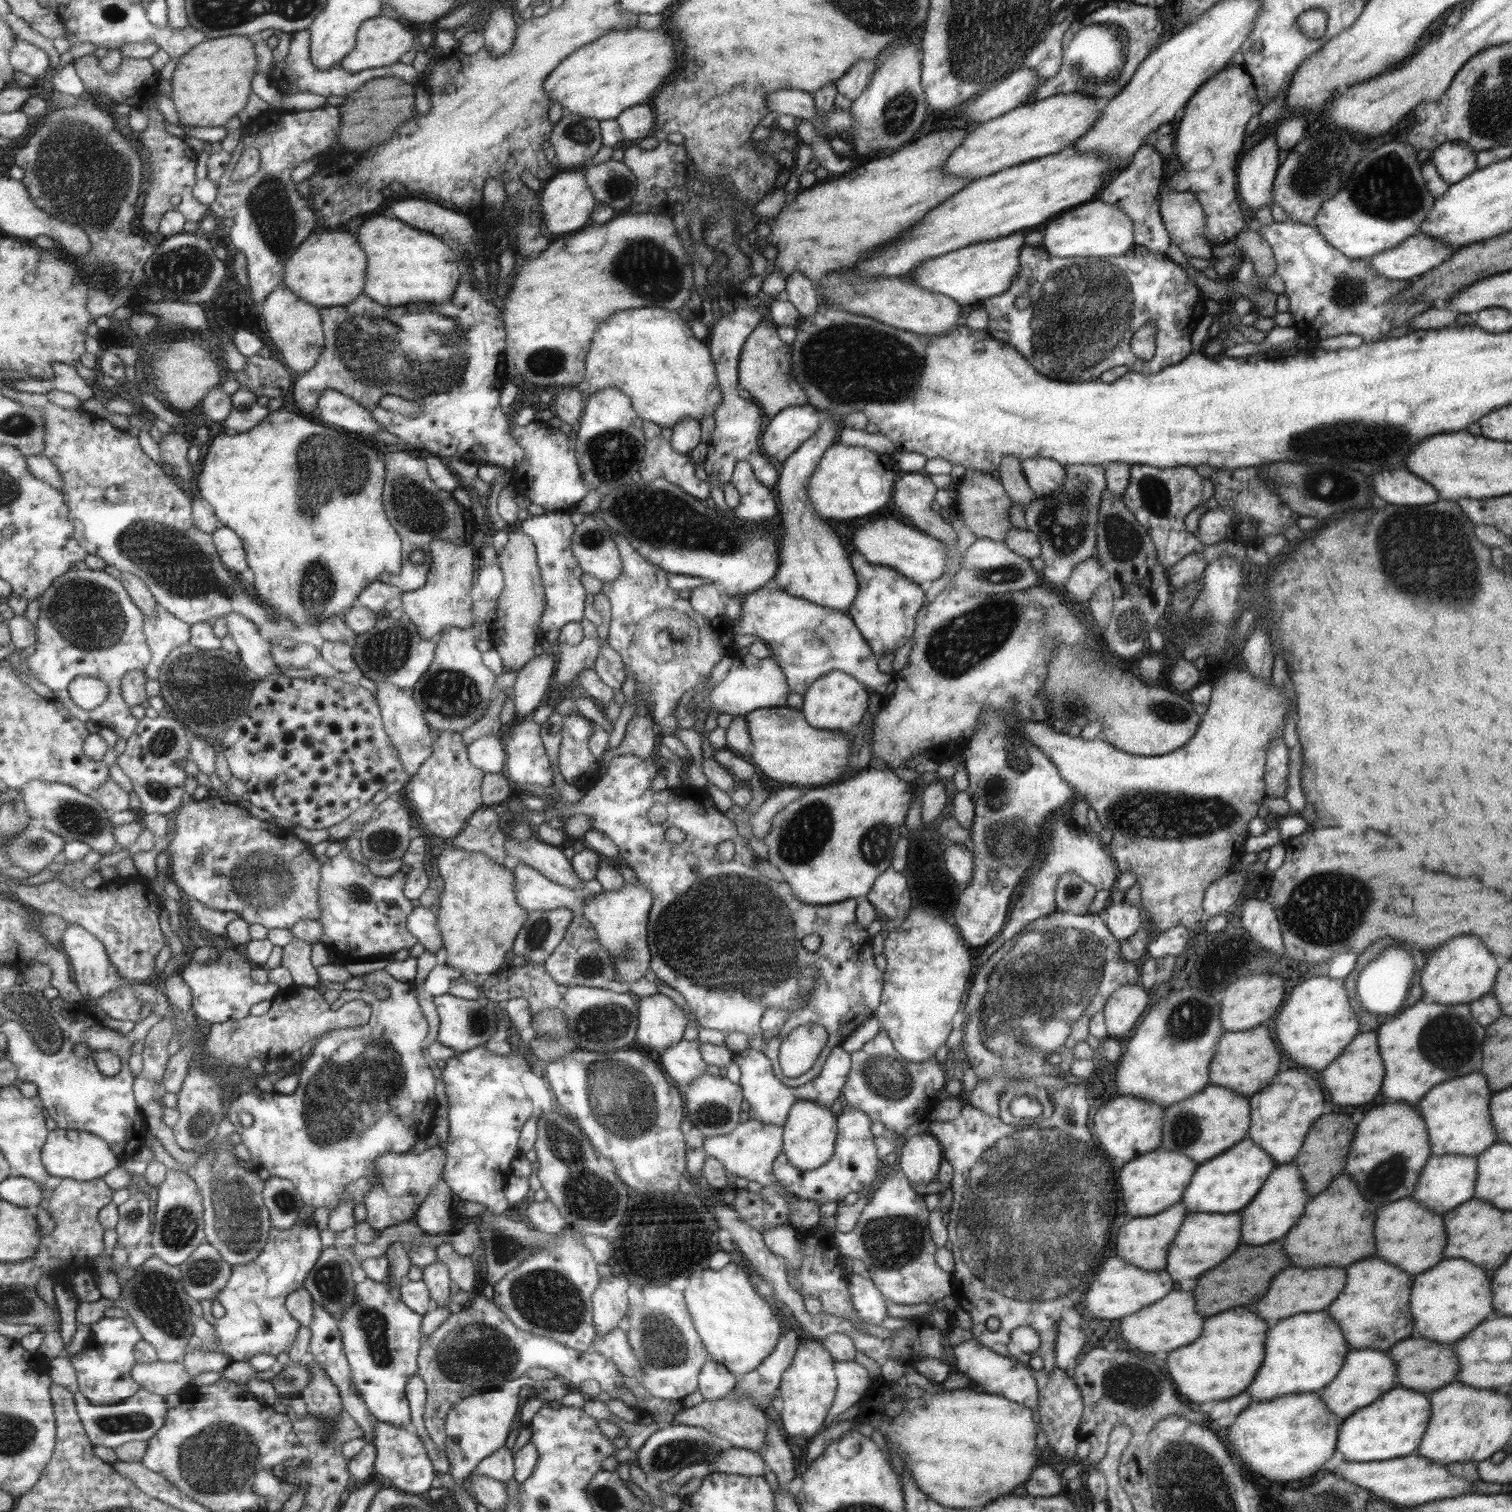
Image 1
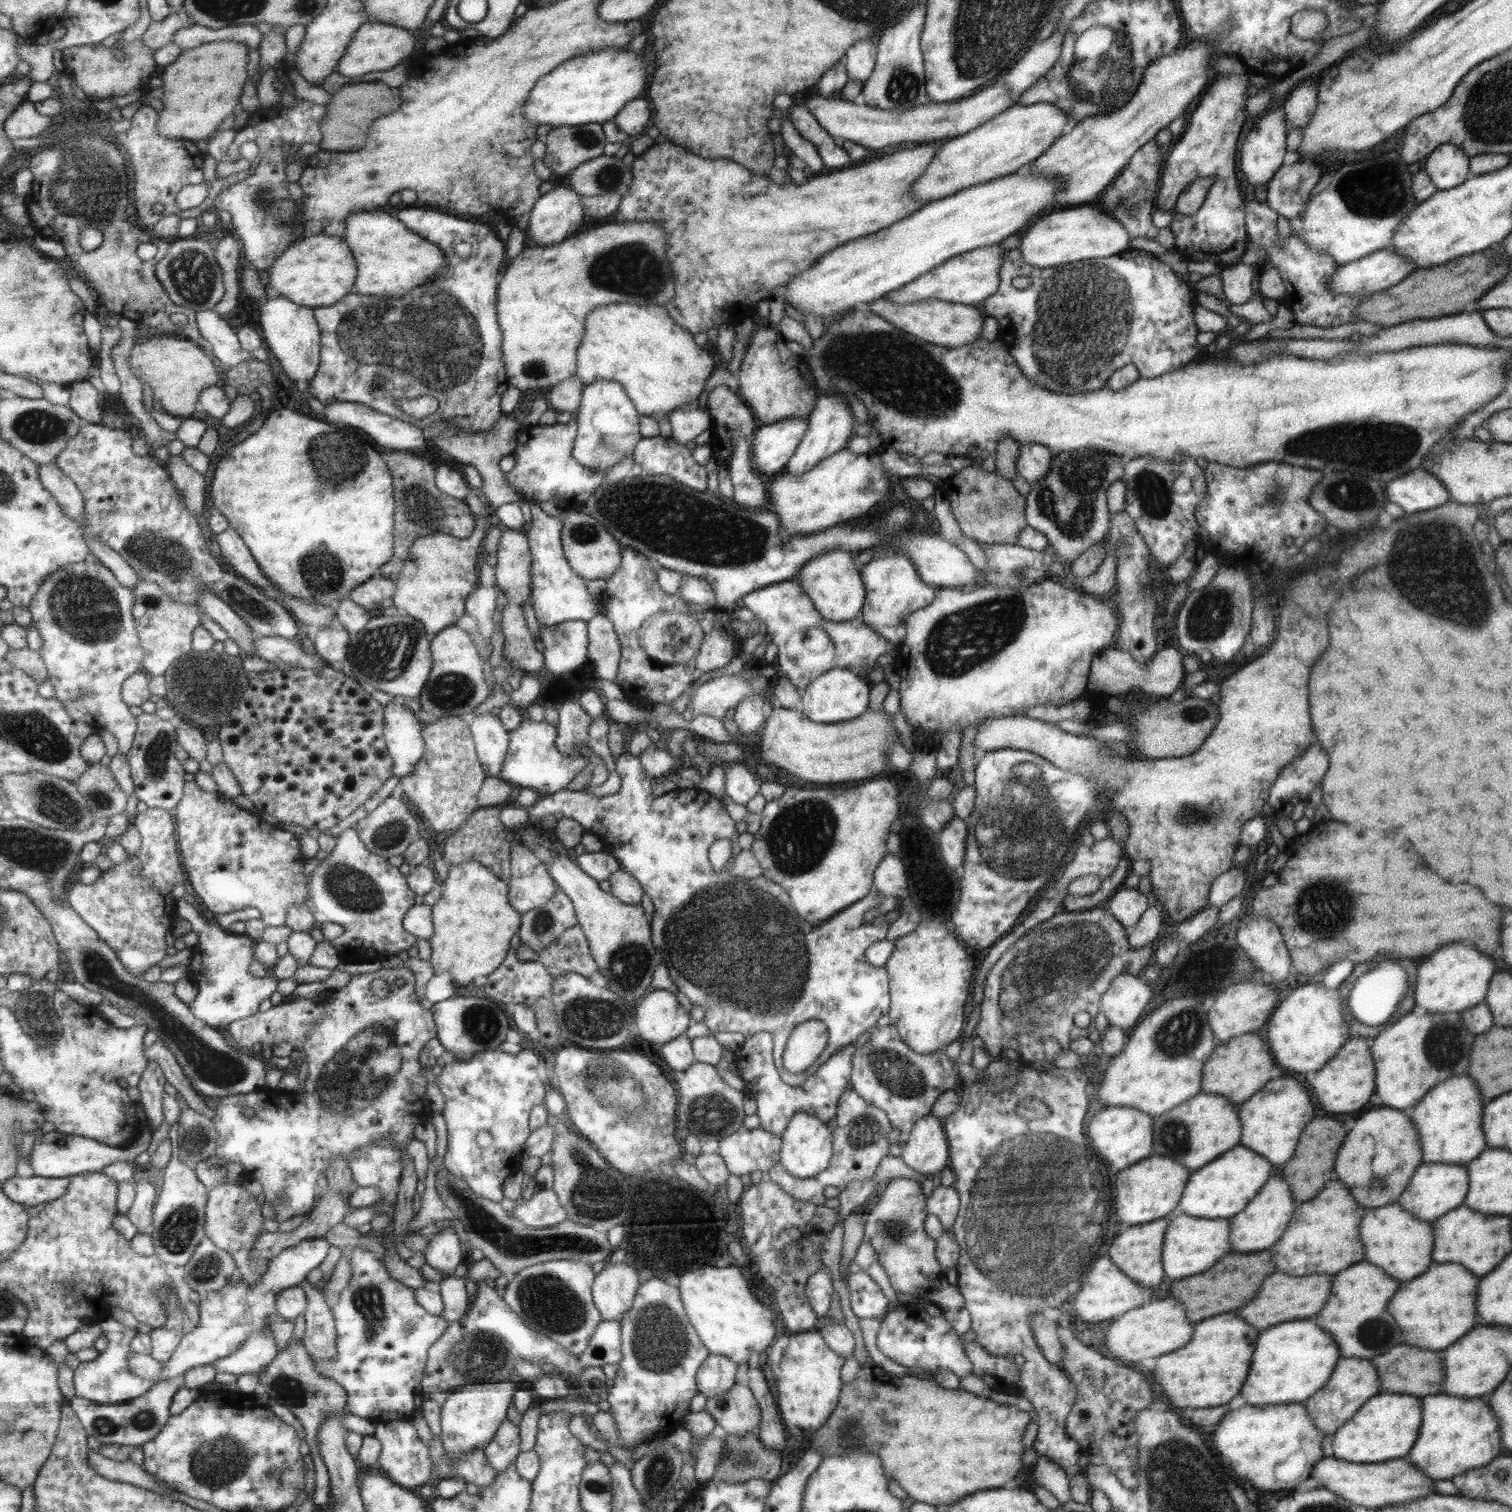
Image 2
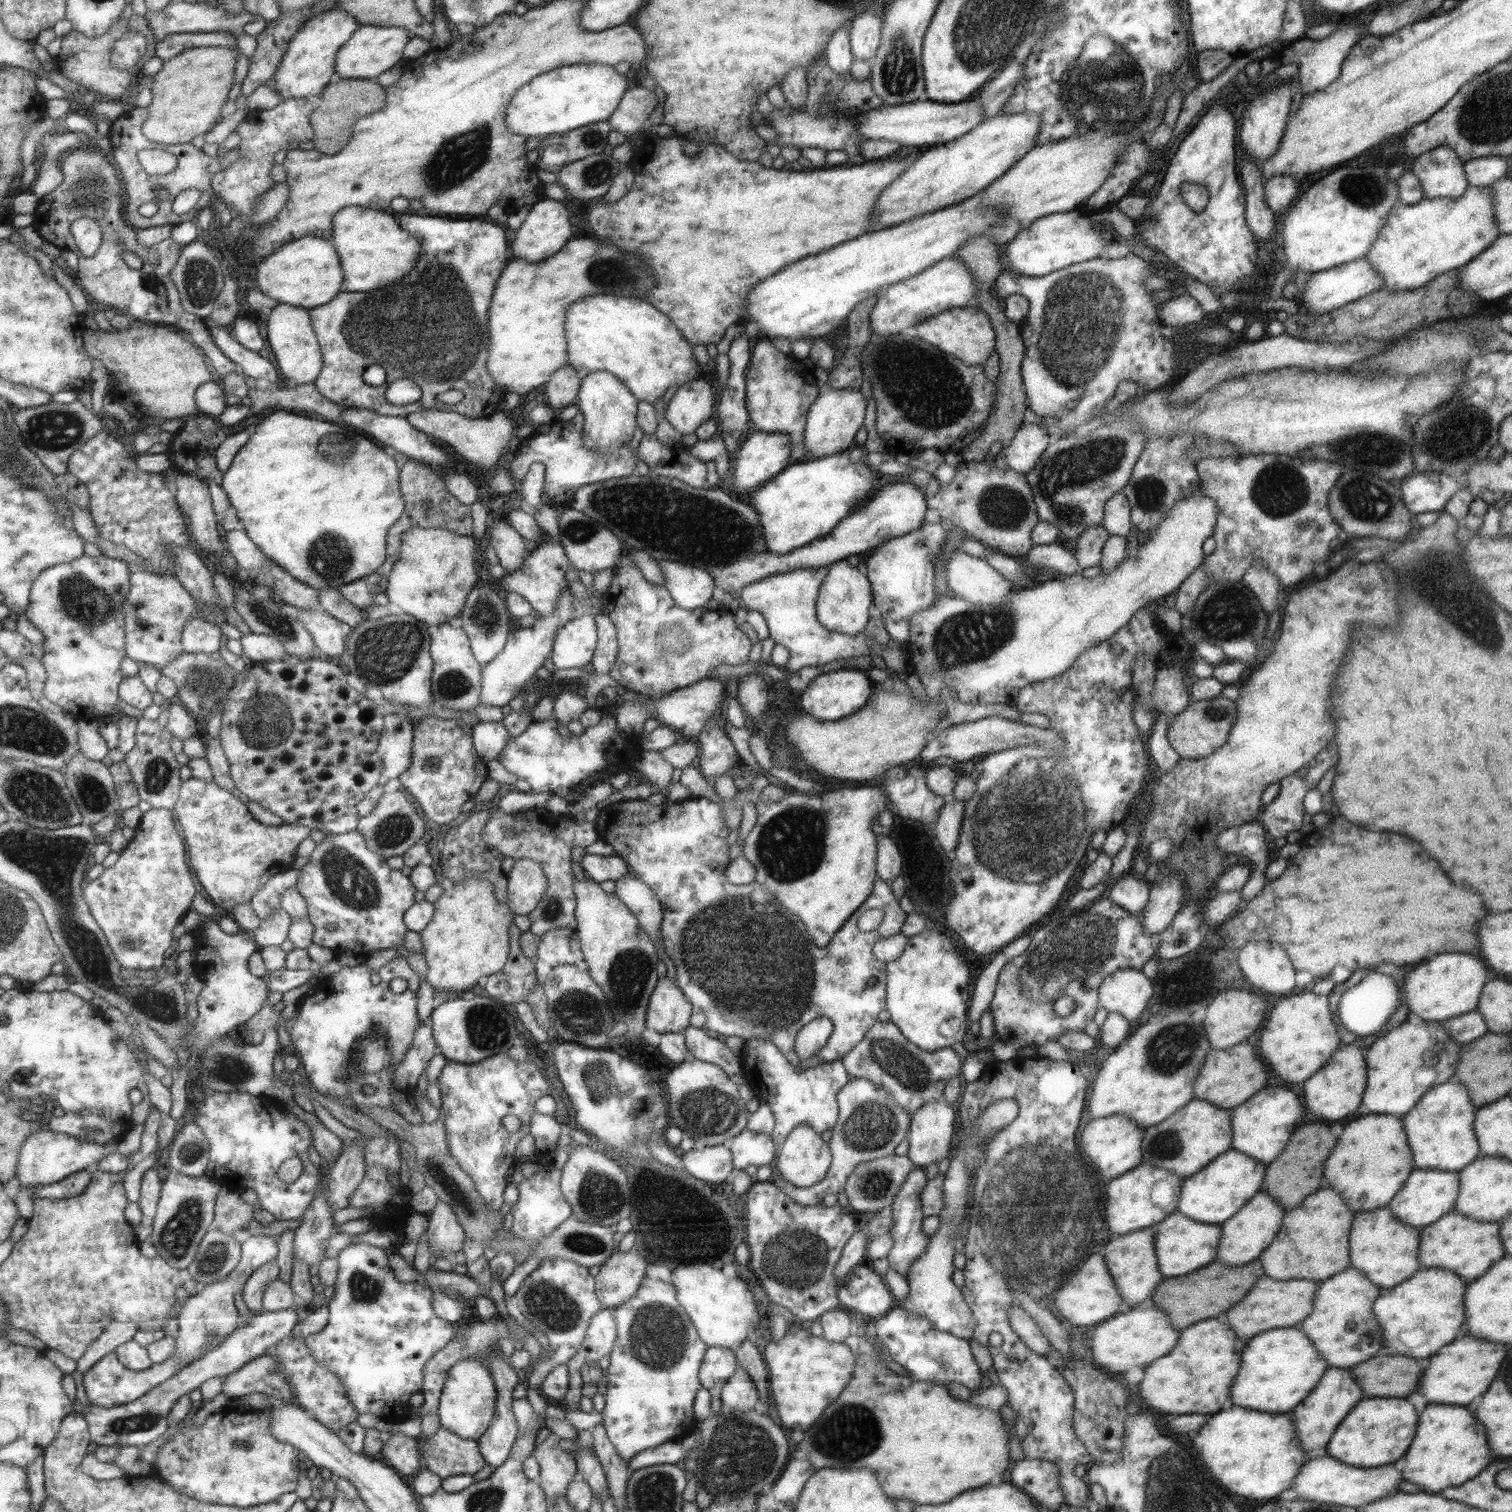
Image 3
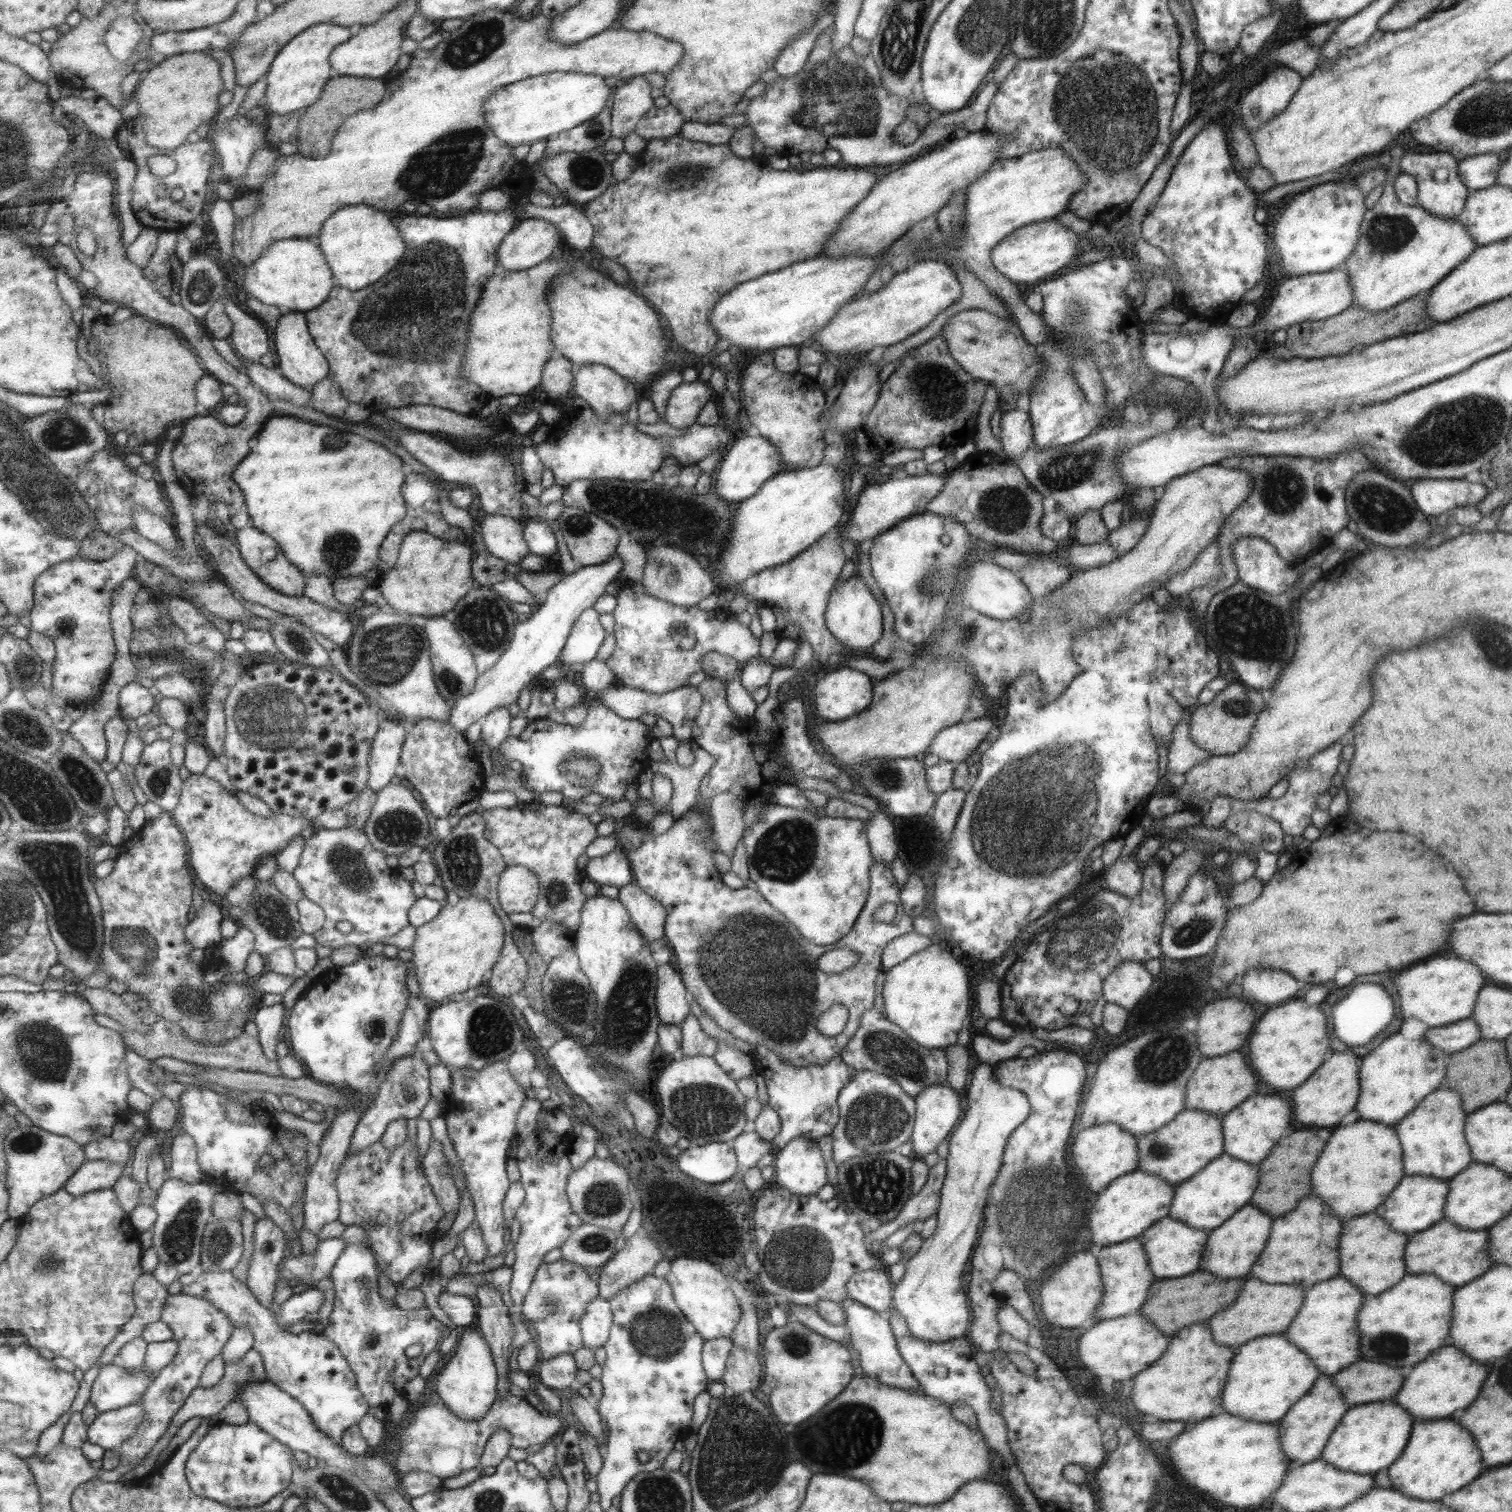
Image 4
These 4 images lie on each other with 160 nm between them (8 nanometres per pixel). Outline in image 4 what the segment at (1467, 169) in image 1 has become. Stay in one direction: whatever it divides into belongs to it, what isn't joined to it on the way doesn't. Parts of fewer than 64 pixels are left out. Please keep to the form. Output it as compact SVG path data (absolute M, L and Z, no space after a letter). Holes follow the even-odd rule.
M1433 151L1428 154L1405 152L1399 160L1399 172L1408 174L1416 182L1416 199L1418 205L1437 216L1446 219L1459 218L1467 196L1467 187L1458 175L1458 161L1443 151Z

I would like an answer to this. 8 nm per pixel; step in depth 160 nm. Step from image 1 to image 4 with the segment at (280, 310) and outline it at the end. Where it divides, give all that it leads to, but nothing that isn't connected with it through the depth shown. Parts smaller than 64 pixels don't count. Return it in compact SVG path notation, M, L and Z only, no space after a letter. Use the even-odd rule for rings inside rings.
M295 310L284 314L279 319L274 334L276 354L279 359L278 370L287 380L291 380L301 388L311 389L315 383L329 376L331 372L329 359L311 334L307 313Z

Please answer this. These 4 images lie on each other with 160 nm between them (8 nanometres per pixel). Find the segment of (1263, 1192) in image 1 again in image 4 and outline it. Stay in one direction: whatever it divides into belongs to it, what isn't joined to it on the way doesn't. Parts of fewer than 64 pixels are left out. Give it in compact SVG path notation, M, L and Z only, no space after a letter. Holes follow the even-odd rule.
M1250 1202L1238 1208L1223 1224L1209 1231L1201 1255L1201 1268L1209 1270L1221 1278L1247 1276L1253 1263L1265 1246L1269 1236L1271 1218Z

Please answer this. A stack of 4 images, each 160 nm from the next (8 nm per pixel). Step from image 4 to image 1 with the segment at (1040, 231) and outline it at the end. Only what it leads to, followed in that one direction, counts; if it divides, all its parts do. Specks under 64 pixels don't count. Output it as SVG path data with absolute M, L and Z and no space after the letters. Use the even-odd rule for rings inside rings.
M1101 200L1085 202L1075 210L1047 221L1041 228L1043 241L1038 246L1059 258L1121 256L1135 243L1131 220L1127 217L1120 208Z

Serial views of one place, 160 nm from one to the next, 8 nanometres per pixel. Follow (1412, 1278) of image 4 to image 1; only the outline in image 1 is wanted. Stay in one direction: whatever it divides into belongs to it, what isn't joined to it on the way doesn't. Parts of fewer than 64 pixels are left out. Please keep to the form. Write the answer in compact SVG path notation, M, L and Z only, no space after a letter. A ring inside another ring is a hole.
M1443 1258L1437 1266L1417 1274L1411 1286L1409 1308L1413 1314L1413 1328L1435 1342L1455 1342L1471 1332L1491 1312L1495 1314L1489 1292L1489 1276L1483 1268L1463 1258Z

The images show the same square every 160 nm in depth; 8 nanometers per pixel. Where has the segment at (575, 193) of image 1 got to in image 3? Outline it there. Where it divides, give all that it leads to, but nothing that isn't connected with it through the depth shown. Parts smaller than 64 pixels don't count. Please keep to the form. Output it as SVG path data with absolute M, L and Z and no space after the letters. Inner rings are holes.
M546 196L539 198L529 208L523 223L515 232L511 248L511 256L527 262L543 260L555 254L571 238L569 217L572 212L565 206L564 200L558 201Z

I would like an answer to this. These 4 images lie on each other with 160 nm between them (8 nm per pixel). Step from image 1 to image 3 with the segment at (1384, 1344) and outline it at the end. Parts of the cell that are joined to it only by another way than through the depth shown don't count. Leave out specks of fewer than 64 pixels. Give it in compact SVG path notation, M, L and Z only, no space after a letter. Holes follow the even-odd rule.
M1347 1268L1327 1280L1323 1280L1313 1298L1313 1310L1297 1327L1301 1328L1313 1346L1329 1364L1329 1367L1351 1368L1381 1350L1383 1336L1381 1326L1373 1316L1373 1300L1379 1296L1379 1288L1373 1286L1359 1270Z

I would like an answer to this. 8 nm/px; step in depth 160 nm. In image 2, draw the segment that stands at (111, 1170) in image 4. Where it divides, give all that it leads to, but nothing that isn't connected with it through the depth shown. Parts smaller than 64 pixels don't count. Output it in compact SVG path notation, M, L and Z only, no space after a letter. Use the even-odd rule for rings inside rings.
M34 1174L27 1178L14 1176L3 1183L3 1187L9 1199L27 1207L42 1207L47 1202L65 1196L70 1183L70 1177L47 1178Z

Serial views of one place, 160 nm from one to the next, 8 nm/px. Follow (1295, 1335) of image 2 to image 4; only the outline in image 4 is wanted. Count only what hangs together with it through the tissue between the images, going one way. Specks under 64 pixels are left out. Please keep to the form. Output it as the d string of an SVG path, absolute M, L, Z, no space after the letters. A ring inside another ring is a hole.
M1270 1334L1253 1338L1239 1348L1235 1347L1221 1406L1225 1412L1247 1420L1277 1424L1290 1406L1313 1386L1319 1375L1319 1370L1307 1354L1285 1335Z

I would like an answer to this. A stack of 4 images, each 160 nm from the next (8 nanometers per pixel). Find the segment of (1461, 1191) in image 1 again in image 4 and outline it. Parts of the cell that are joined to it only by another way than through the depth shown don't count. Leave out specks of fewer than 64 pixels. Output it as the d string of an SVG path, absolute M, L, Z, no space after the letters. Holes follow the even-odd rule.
M1403 1175L1397 1187L1389 1193L1389 1196L1377 1206L1377 1214L1397 1232L1410 1236L1431 1228L1436 1222L1444 1218L1444 1206L1448 1193L1447 1180L1439 1180L1437 1177Z

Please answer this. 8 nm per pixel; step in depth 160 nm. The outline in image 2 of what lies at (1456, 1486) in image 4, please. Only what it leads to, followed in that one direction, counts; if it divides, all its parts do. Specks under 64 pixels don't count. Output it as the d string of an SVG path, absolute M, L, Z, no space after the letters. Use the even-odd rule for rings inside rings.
M1435 1394L1423 1398L1423 1420L1419 1438L1409 1456L1411 1462L1433 1480L1449 1479L1457 1473L1481 1468L1499 1452L1499 1420L1491 1412L1485 1397L1465 1398Z

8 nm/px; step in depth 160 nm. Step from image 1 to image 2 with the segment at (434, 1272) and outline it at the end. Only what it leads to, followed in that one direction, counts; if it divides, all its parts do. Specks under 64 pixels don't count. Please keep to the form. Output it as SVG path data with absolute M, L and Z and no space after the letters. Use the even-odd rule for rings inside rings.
M451 1225L441 1229L442 1231L431 1237L424 1250L424 1258L429 1266L439 1270L443 1278L446 1278L452 1274L466 1253Z

